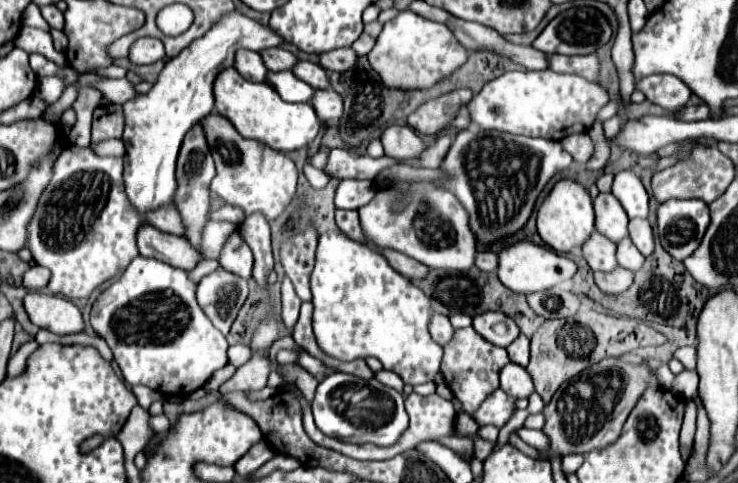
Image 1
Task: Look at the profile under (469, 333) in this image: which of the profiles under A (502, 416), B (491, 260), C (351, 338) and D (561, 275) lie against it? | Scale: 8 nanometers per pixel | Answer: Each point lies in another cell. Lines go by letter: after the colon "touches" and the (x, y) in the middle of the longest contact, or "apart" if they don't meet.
A: touches (484, 401)
B: apart
C: touches (441, 358)
D: apart

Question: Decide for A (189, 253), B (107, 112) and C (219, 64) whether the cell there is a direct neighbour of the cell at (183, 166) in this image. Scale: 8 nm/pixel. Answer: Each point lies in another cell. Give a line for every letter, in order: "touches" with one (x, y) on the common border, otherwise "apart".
A: touches (193, 244)
B: apart
C: touches (176, 162)

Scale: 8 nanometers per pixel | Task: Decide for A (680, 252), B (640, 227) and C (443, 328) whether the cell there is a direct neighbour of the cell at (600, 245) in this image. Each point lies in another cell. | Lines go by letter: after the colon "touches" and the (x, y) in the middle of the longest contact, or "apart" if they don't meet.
A: apart
B: apart
C: apart

